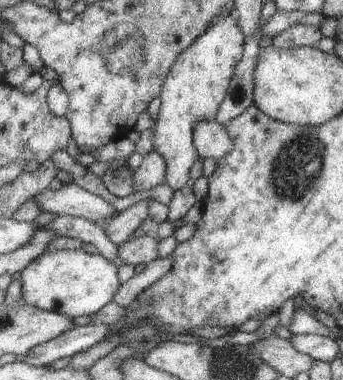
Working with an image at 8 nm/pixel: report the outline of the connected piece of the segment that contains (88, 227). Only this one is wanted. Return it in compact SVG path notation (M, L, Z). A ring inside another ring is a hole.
M56 215L45 229L56 235L67 238L76 238L85 243L92 243L98 249L98 253L108 261L116 263L118 267L124 264L118 257L118 245L112 243L105 233L101 223L94 223L84 218L67 215Z

